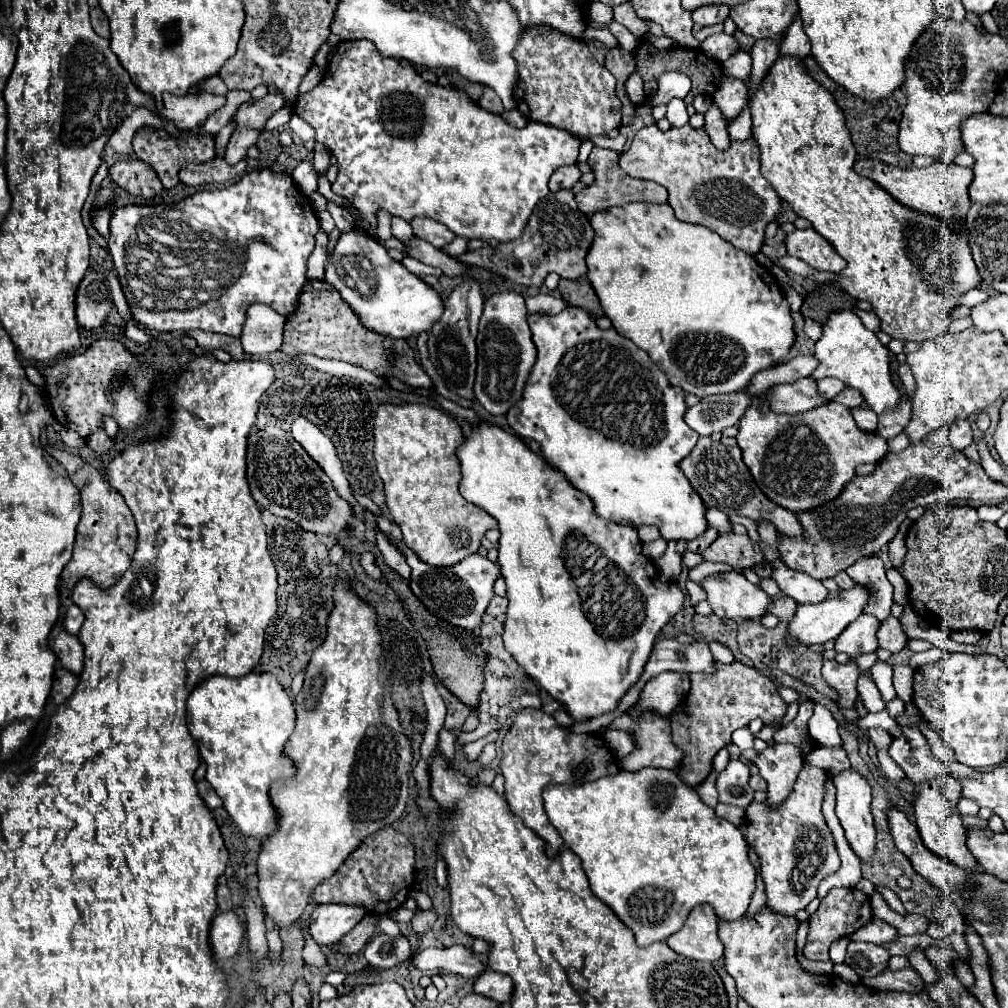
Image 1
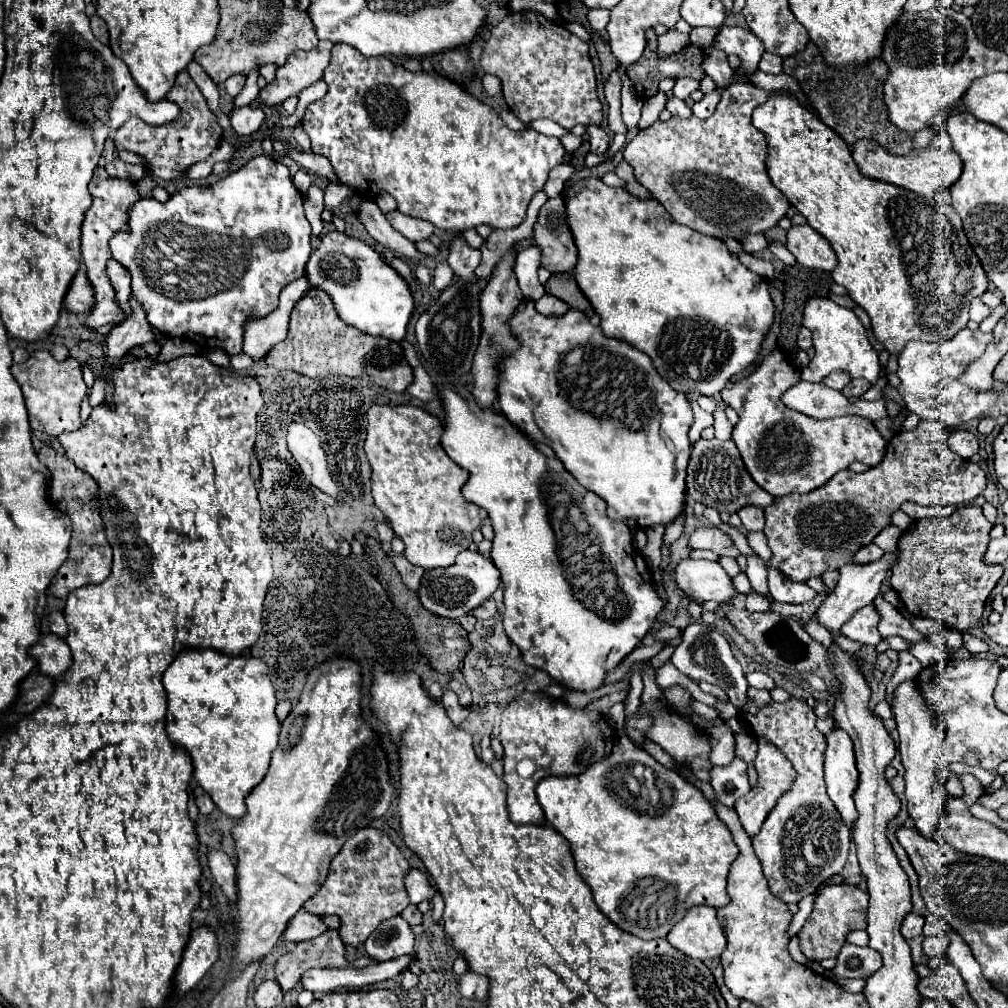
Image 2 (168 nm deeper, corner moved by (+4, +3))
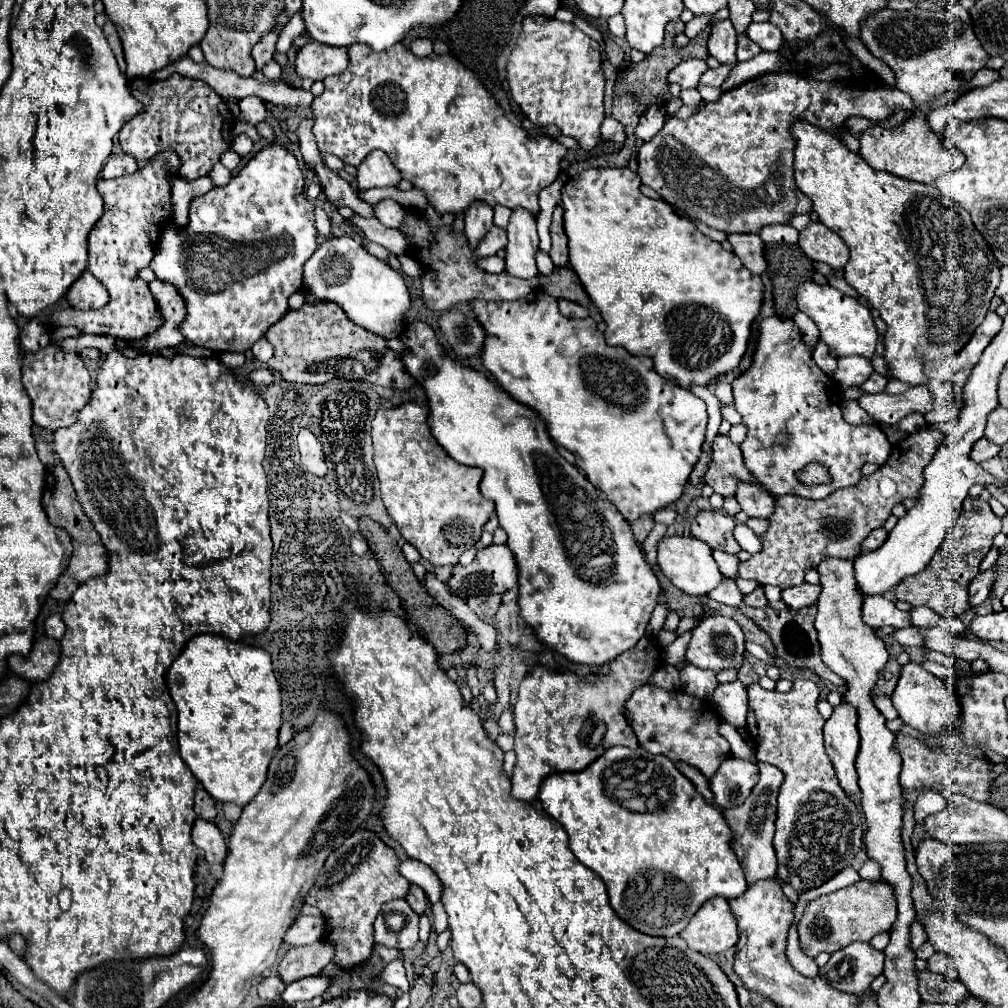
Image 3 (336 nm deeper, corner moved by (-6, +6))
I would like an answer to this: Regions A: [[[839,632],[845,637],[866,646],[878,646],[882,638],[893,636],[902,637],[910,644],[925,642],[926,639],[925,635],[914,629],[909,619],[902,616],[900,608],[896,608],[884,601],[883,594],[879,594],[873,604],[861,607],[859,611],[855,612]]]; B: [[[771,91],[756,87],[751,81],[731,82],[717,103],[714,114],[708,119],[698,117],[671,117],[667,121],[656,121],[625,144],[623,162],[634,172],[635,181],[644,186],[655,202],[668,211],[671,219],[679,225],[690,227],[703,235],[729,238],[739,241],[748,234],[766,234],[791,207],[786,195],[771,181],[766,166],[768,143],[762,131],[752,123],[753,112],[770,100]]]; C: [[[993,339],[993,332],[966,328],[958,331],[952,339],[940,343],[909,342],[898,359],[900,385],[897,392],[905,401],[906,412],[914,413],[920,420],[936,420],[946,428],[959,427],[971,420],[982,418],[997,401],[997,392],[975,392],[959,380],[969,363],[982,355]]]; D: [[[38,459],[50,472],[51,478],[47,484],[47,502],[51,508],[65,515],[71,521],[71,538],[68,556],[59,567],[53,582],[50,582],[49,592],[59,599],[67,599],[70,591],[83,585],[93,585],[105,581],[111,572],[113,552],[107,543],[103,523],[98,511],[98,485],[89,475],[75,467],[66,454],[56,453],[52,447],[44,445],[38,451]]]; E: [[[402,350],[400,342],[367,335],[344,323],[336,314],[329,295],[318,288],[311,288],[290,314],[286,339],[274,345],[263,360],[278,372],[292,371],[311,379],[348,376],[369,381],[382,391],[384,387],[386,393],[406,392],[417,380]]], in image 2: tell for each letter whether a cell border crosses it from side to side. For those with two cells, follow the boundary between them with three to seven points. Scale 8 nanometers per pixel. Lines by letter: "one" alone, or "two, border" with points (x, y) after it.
A: two, border (873, 603), (880, 616), (876, 628), (883, 637)
B: one
C: one
D: one
E: one

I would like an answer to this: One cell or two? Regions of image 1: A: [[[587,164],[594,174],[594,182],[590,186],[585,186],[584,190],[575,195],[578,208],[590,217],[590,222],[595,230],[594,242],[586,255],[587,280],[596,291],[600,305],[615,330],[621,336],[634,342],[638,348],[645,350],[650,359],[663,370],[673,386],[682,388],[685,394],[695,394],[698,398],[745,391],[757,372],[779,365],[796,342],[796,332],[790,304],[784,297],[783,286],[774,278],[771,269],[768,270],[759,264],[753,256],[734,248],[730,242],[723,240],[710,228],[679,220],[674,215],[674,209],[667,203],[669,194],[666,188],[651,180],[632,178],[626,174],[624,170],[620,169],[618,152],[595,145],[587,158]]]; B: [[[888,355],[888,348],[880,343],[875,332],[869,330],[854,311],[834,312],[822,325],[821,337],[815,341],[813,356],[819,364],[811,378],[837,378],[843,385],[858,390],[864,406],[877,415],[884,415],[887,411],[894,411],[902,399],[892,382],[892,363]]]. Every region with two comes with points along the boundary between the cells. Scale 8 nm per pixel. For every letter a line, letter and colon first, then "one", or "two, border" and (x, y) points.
A: two, border (667, 203), (629, 201), (622, 205), (613, 205), (602, 209), (590, 217)
B: one

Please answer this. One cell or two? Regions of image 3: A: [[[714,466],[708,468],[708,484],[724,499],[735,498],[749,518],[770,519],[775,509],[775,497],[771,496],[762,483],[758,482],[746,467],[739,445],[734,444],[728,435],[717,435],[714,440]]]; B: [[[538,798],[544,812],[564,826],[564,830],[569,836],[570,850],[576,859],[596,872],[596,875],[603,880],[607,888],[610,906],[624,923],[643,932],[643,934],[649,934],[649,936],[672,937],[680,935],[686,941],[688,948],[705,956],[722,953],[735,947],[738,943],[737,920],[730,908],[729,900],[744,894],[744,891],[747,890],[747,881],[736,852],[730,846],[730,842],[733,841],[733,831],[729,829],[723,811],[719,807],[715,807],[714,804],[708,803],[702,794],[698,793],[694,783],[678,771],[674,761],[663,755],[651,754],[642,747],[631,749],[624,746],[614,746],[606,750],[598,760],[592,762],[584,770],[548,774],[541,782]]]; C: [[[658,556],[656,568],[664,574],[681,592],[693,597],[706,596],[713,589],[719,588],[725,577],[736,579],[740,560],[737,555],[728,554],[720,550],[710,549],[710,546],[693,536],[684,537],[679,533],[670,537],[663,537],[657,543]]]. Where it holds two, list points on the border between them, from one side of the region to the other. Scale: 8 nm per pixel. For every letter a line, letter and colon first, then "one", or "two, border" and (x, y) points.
A: two, border (764, 489), (743, 481), (736, 488), (735, 497)
B: two, border (728, 901), (720, 896), (708, 899), (687, 922), (679, 932), (680, 934)
C: two, border (713, 551), (713, 559), (724, 577)

